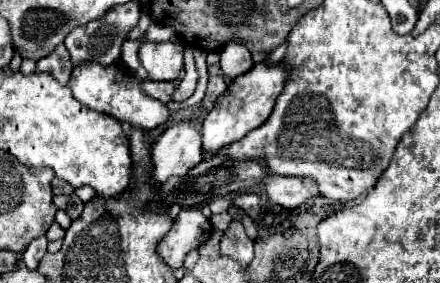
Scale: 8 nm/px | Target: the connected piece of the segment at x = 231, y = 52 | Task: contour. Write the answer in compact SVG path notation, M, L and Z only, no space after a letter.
M228 44L220 54L220 68L228 78L246 74L254 66L252 56L244 44Z

